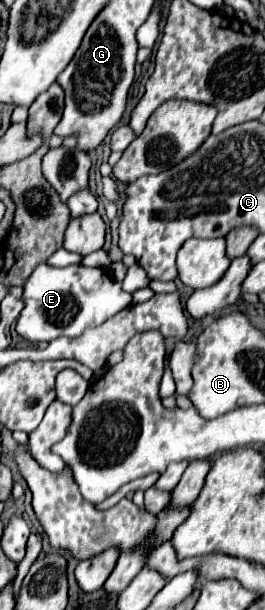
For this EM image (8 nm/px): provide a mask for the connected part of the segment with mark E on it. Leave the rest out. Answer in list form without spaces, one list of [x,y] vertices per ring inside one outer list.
[[[40,262],[24,282],[24,310],[16,320],[16,332],[34,344],[52,342],[60,336],[78,338],[86,328],[100,326],[130,304],[132,294],[124,292],[122,282],[114,280],[104,268],[88,268],[82,264],[54,268]]]

